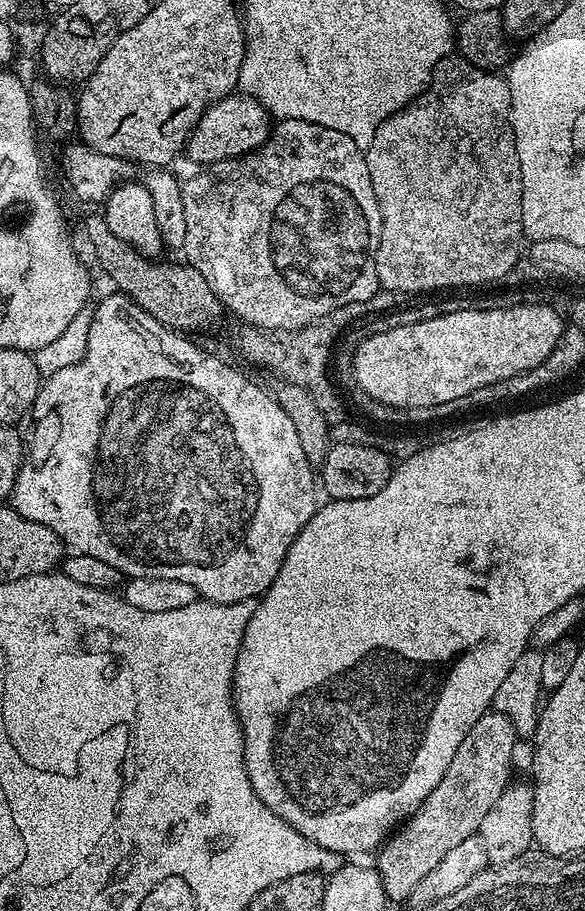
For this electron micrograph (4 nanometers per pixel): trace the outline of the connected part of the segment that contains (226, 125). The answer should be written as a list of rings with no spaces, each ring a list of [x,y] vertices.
[[[233,94],[204,111],[200,121],[188,135],[186,155],[201,166],[217,164],[222,160],[233,160],[235,156],[244,156],[247,152],[263,146],[272,135],[273,127],[268,110],[257,100],[252,96]]]

